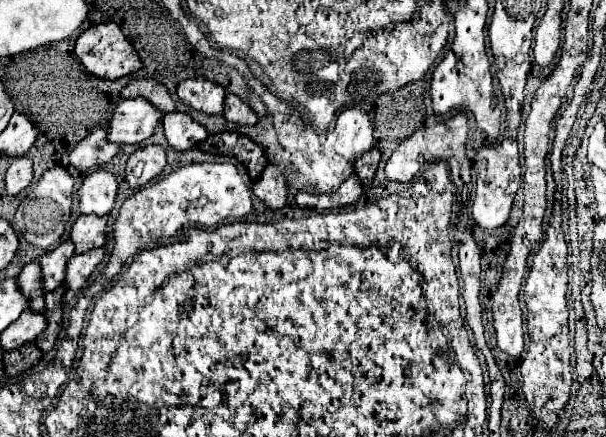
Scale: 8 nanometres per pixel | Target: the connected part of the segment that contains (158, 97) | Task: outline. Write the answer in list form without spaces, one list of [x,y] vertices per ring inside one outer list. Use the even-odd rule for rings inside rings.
[[[132,80],[130,84],[126,84],[120,92],[122,98],[136,98],[142,96],[146,98],[152,106],[158,106],[160,112],[172,112],[174,110],[174,102],[168,94],[168,90],[156,82],[156,80]]]

